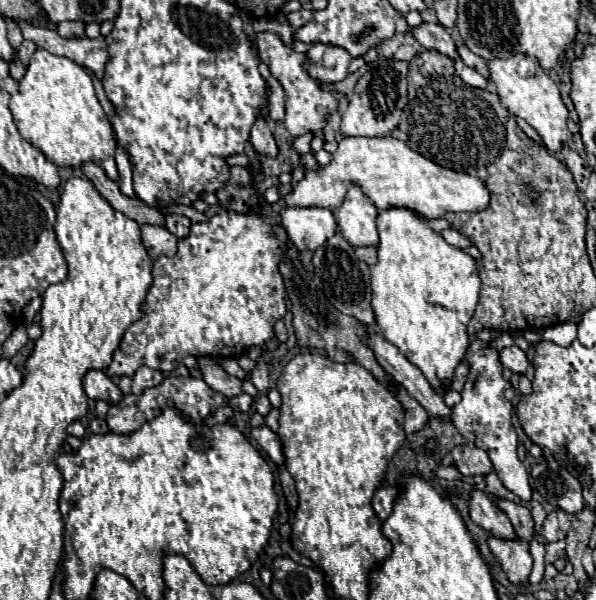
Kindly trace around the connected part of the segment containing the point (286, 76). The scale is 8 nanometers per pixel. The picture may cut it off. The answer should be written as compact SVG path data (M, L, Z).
M268 32L256 34L256 44L258 44L260 60L268 66L270 74L284 88L284 100L286 100L286 118L284 118L284 124L286 124L288 132L296 138L296 136L306 134L306 132L318 132L318 130L322 130L324 118L328 118L336 110L340 96L320 90L320 84L314 78L310 78L308 72L302 66L304 54L296 54L290 46L286 46L274 34L268 34Z

